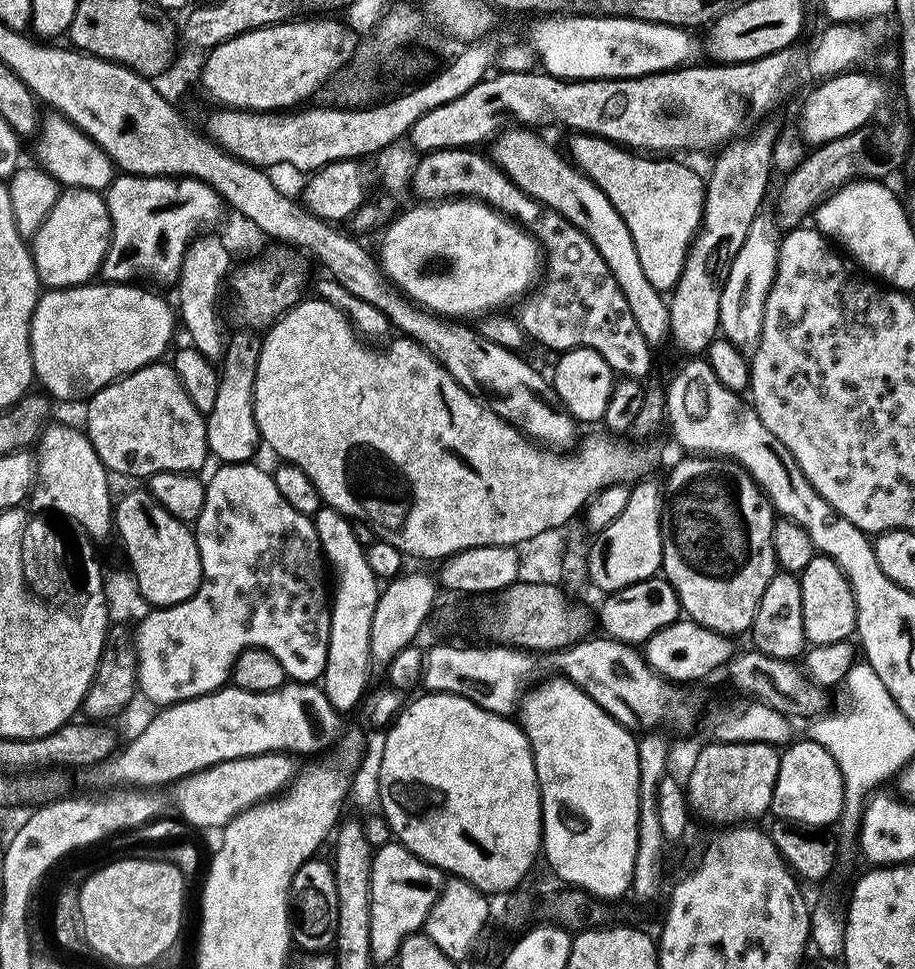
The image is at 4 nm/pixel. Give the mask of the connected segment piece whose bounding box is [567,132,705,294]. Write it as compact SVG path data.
M578 132L569 135L568 152L573 164L589 176L610 198L614 210L626 222L630 230L630 238L634 238L634 246L638 250L638 259L642 262L642 270L646 270L646 278L650 278L650 286L657 288L661 294L674 289L683 273L688 249L702 227L704 219L705 181L692 168L679 164L676 158L653 158L648 154L637 154L619 144L613 144L605 136L594 136L590 132Z

